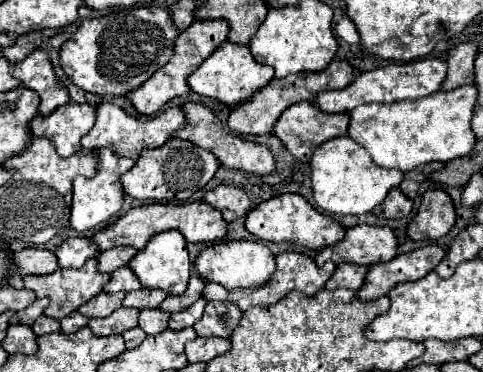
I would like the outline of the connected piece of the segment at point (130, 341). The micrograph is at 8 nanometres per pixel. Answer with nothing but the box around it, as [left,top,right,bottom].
[123,326,145,348]

